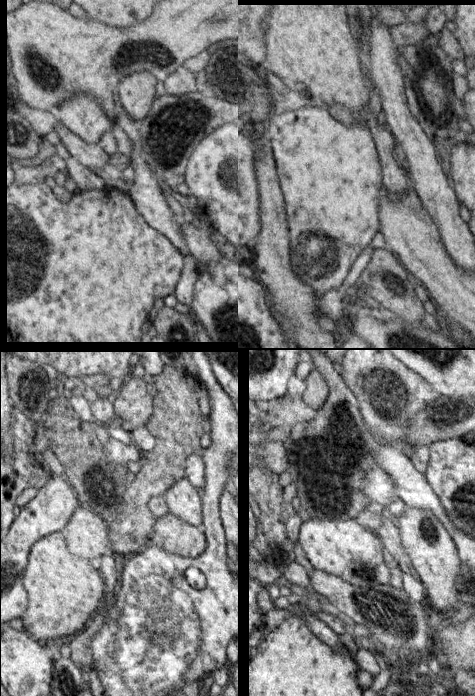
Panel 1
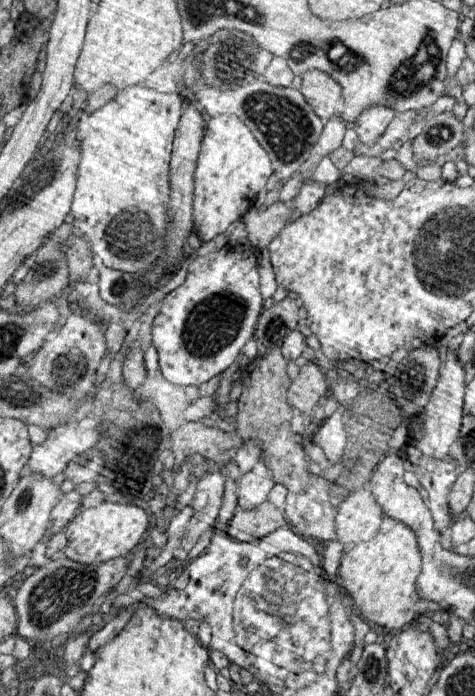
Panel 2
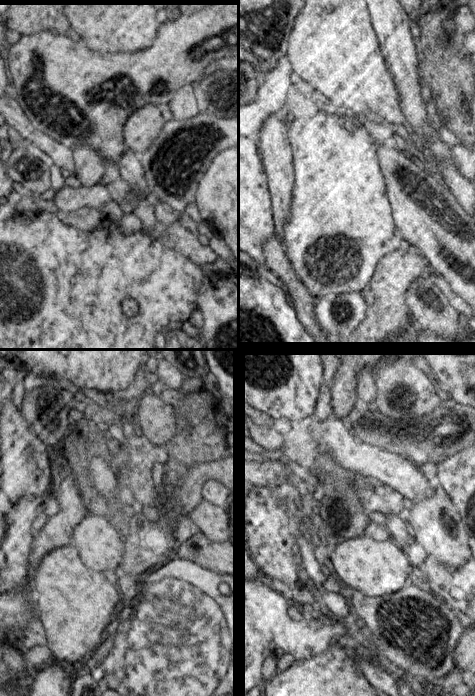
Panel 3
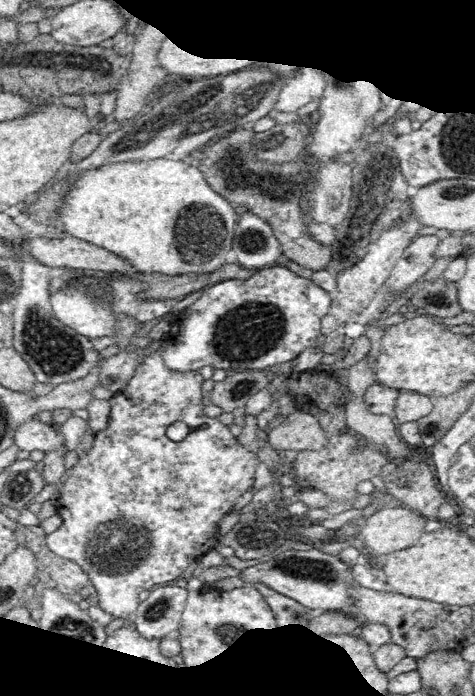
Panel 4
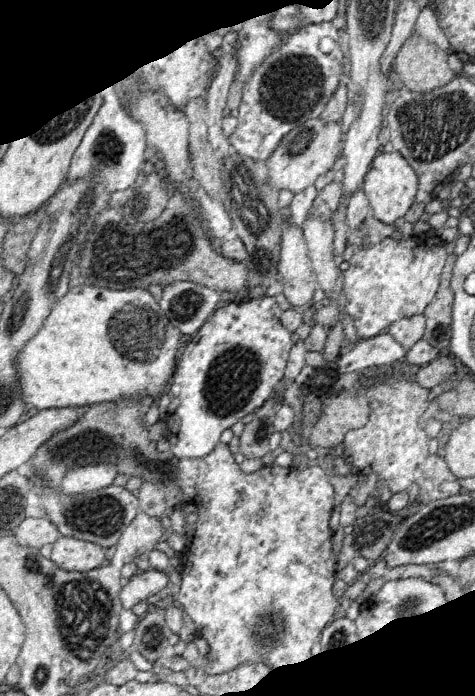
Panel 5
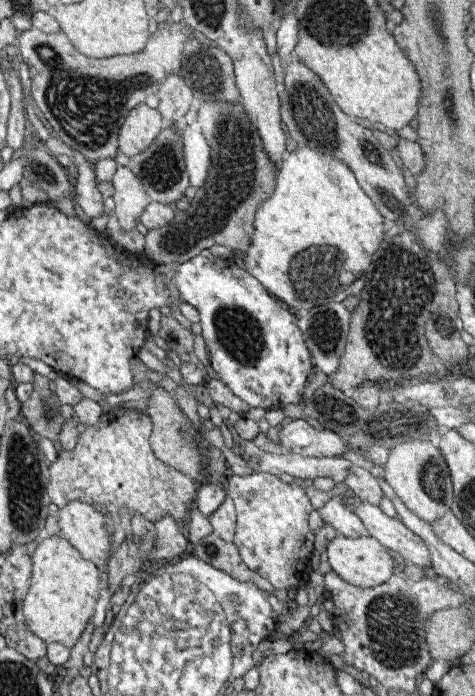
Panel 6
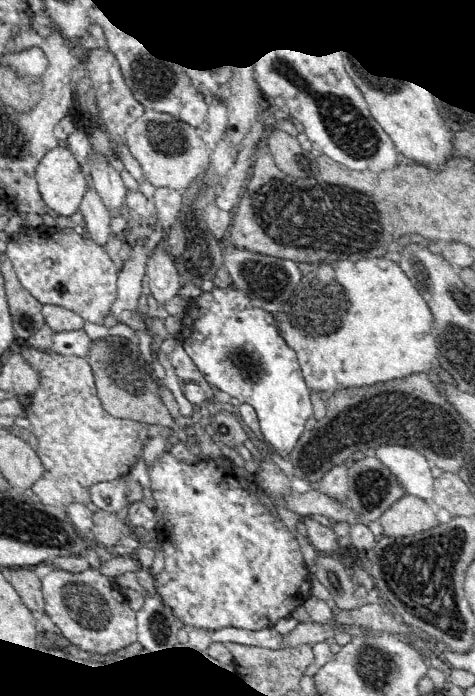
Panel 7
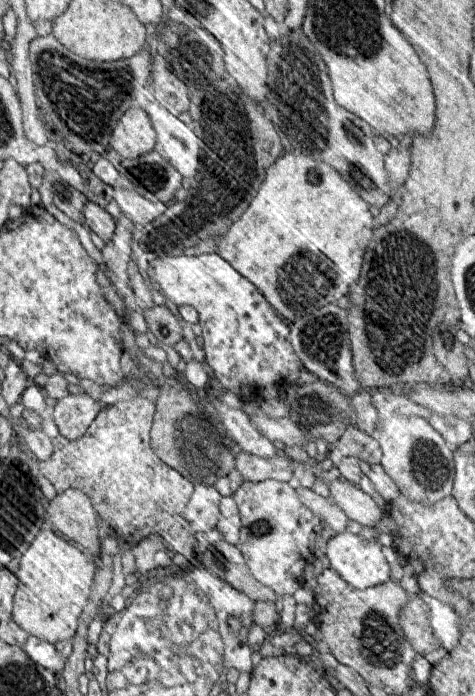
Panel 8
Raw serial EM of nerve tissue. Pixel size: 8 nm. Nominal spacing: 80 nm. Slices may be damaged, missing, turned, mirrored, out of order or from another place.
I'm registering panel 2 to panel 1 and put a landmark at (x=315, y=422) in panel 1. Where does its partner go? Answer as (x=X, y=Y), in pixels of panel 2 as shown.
(x=137, y=404)

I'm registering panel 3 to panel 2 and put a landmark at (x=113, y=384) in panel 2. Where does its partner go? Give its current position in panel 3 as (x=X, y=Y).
(x=361, y=419)

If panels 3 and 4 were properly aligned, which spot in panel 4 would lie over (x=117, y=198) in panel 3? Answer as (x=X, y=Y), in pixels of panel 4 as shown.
(x=70, y=413)

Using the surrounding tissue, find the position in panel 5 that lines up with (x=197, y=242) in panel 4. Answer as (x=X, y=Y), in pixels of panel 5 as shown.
(x=138, y=338)

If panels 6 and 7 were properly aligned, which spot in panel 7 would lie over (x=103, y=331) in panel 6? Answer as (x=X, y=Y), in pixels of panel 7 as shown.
(x=207, y=492)

